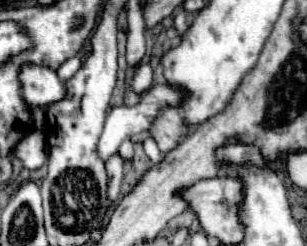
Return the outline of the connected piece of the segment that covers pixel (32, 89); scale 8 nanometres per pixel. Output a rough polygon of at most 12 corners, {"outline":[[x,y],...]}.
{"outline":[[21,67],[27,105],[47,107],[65,97],[53,69]]}

